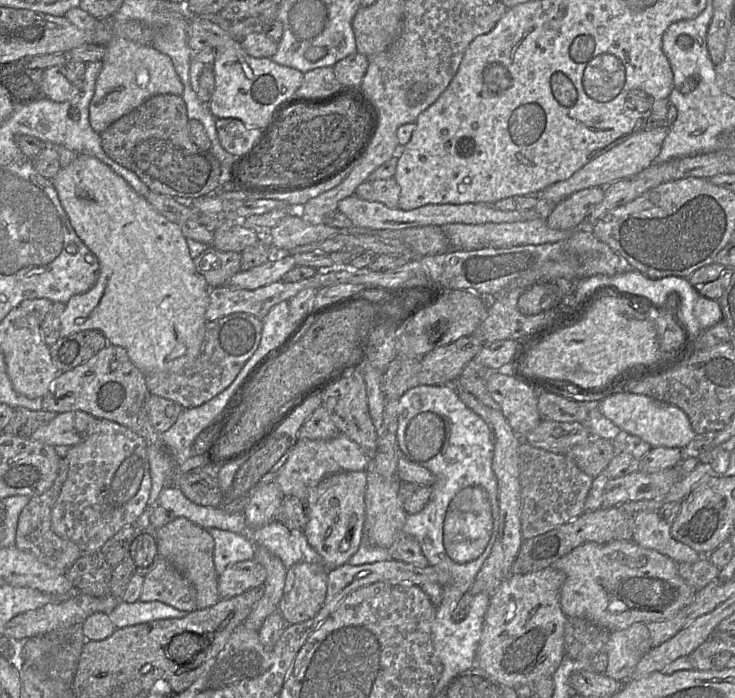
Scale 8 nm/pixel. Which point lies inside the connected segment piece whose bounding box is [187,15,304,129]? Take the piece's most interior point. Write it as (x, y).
(247, 88)

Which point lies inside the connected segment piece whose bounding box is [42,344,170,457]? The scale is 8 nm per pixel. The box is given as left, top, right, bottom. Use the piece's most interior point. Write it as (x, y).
(108, 385)

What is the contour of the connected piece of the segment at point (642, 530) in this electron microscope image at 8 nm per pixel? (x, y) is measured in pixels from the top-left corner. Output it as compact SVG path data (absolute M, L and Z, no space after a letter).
M642 511L635 515L632 541L644 548L654 549L677 563L695 563L707 556L675 540L671 536L671 525L655 511Z

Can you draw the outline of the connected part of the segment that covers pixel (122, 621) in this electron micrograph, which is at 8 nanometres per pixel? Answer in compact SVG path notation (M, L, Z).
M120 601L119 604L108 613L115 626L125 628L155 620L183 618L188 612L178 610L170 605L158 601L127 603Z

